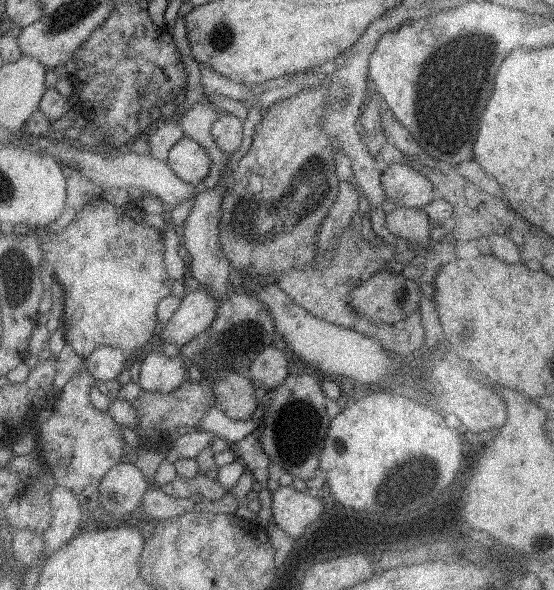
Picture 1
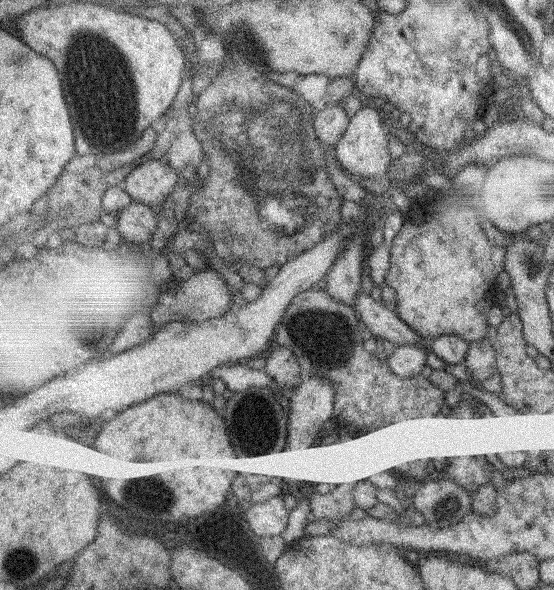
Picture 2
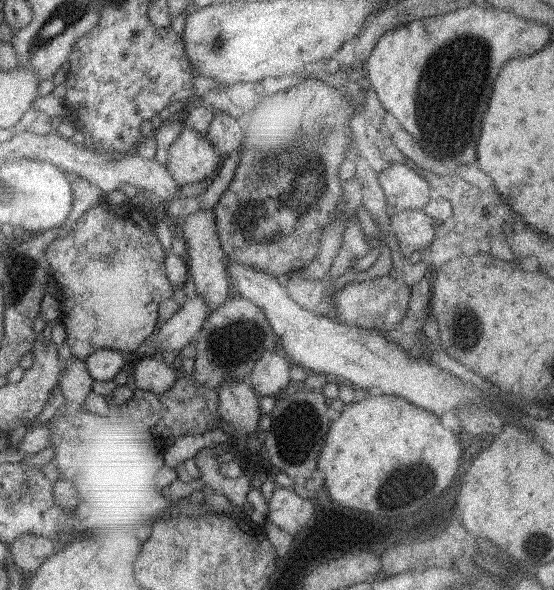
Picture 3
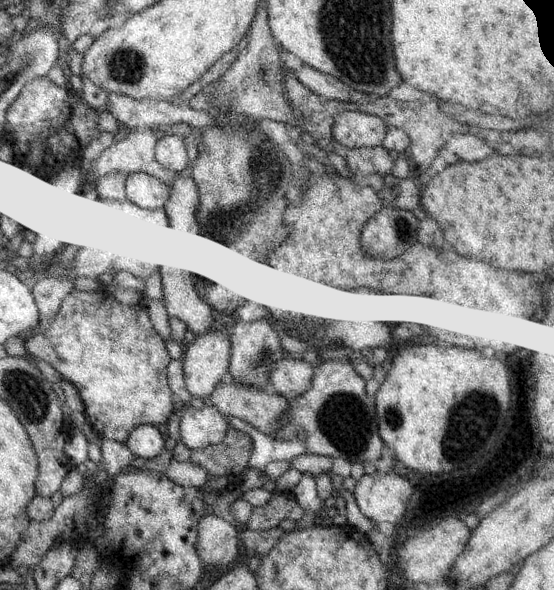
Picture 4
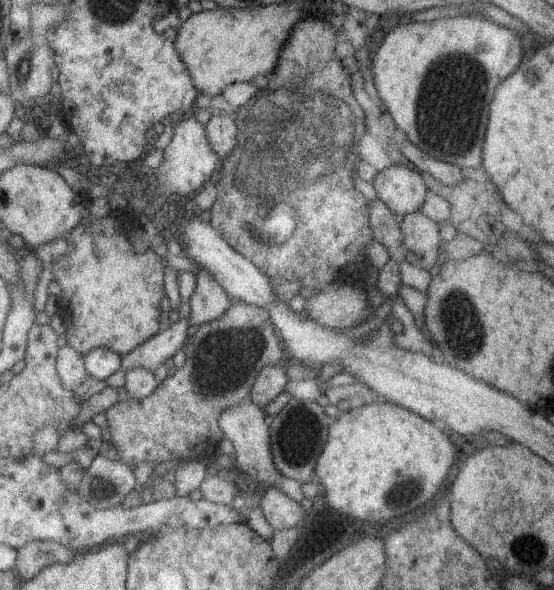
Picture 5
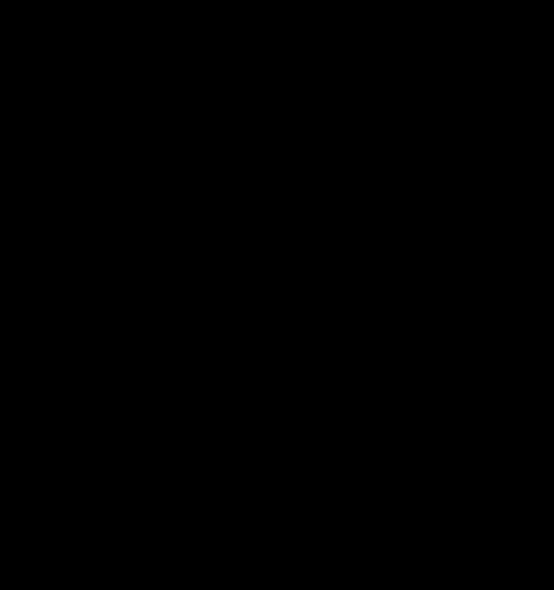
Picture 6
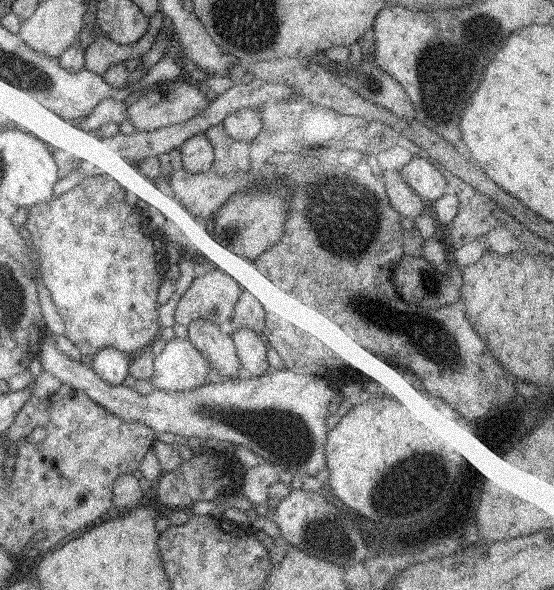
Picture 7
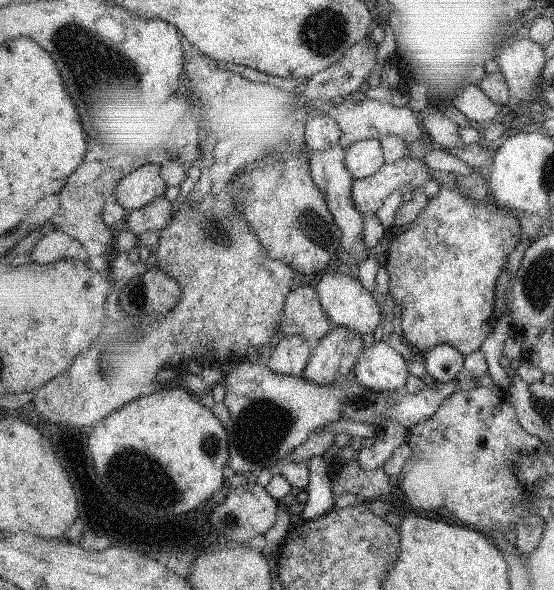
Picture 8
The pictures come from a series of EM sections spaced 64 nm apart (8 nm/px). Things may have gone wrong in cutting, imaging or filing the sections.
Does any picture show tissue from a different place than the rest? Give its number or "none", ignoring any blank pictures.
none

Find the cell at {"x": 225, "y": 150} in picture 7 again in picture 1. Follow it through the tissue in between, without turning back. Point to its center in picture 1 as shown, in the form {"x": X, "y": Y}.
{"x": 200, "y": 231}

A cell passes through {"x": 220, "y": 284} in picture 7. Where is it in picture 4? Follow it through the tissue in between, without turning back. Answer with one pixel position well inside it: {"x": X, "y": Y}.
{"x": 206, "y": 360}

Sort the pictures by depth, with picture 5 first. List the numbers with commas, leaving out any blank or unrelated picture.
5, 2, 3, 1, 4, 8, 7

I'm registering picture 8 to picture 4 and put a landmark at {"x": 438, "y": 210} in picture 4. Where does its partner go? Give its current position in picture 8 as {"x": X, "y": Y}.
{"x": 103, "y": 294}

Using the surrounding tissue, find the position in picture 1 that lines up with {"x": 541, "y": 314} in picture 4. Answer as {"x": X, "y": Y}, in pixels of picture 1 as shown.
{"x": 503, "y": 429}

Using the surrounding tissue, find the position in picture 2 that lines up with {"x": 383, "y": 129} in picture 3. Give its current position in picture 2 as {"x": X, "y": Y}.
{"x": 170, "y": 126}

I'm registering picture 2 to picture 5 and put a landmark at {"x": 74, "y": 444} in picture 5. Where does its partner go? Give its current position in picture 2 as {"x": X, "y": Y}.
{"x": 479, "y": 460}

